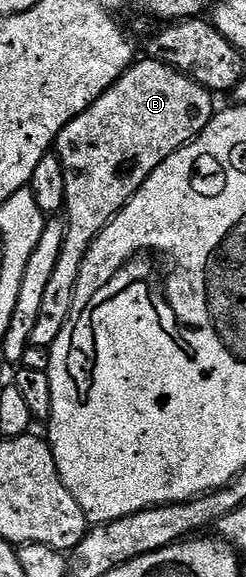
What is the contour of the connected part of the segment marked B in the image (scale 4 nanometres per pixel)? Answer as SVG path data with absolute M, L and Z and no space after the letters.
M147 56L136 61L118 78L110 88L93 103L88 110L81 112L62 130L56 138L53 153L61 160L65 168L65 244L61 244L61 256L47 290L43 294L37 324L33 328L31 345L50 348L61 336L69 312L73 312L73 296L77 280L81 276L81 264L91 247L91 241L113 221L123 205L145 184L145 180L161 163L173 156L183 146L189 145L197 135L211 122L217 113L217 105L212 91L197 84L188 74L175 70L163 62L157 62Z

